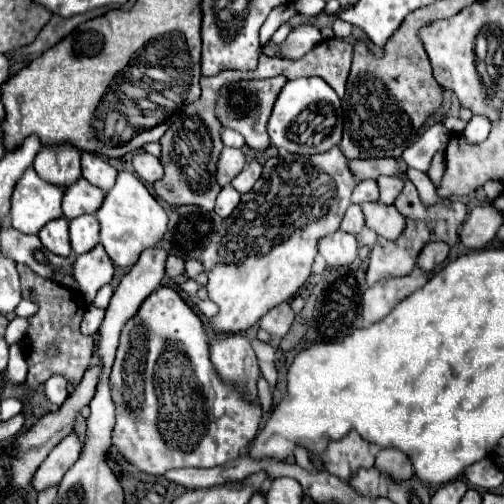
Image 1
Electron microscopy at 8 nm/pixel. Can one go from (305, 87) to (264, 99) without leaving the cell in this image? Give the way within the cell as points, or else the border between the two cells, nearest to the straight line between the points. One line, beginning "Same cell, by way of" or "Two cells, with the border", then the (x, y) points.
Two cells, with the border (271, 145), (267, 125), (272, 115), (274, 104), (282, 88), (289, 81)

